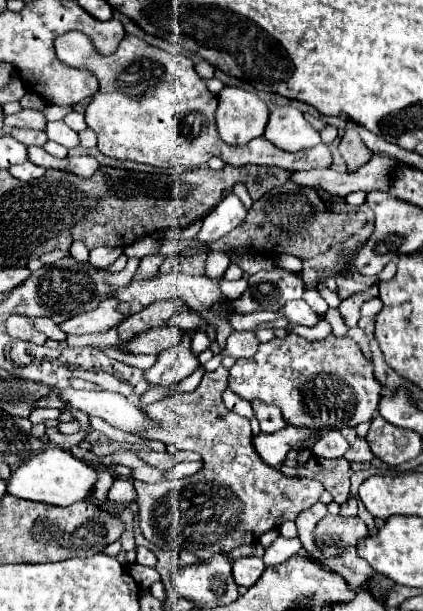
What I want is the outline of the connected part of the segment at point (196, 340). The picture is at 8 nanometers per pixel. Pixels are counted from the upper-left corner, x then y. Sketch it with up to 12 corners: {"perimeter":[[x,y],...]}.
{"perimeter":[[197,330],[191,340],[193,356],[209,348],[211,340],[203,330]]}

